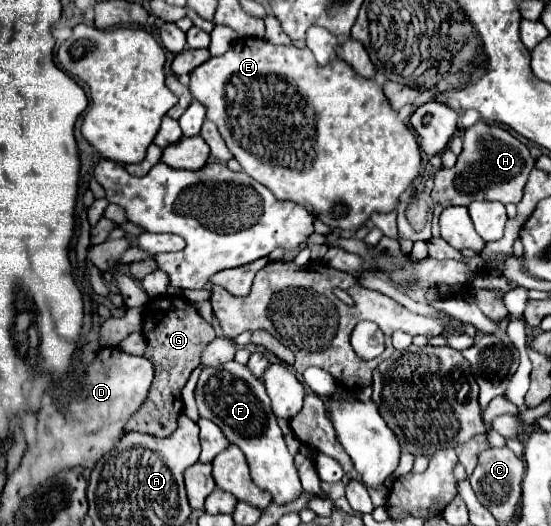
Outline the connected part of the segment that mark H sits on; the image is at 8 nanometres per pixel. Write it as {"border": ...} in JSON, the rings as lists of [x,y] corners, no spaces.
{"border":[[[477,121],[473,127],[465,131],[463,151],[451,169],[439,169],[435,173],[435,187],[431,191],[435,211],[433,211],[433,237],[439,237],[439,215],[443,209],[451,205],[469,205],[473,201],[499,201],[519,203],[523,197],[523,187],[531,169],[535,167],[535,159],[529,155],[527,145],[515,139],[507,129],[487,125],[485,121]]]}

